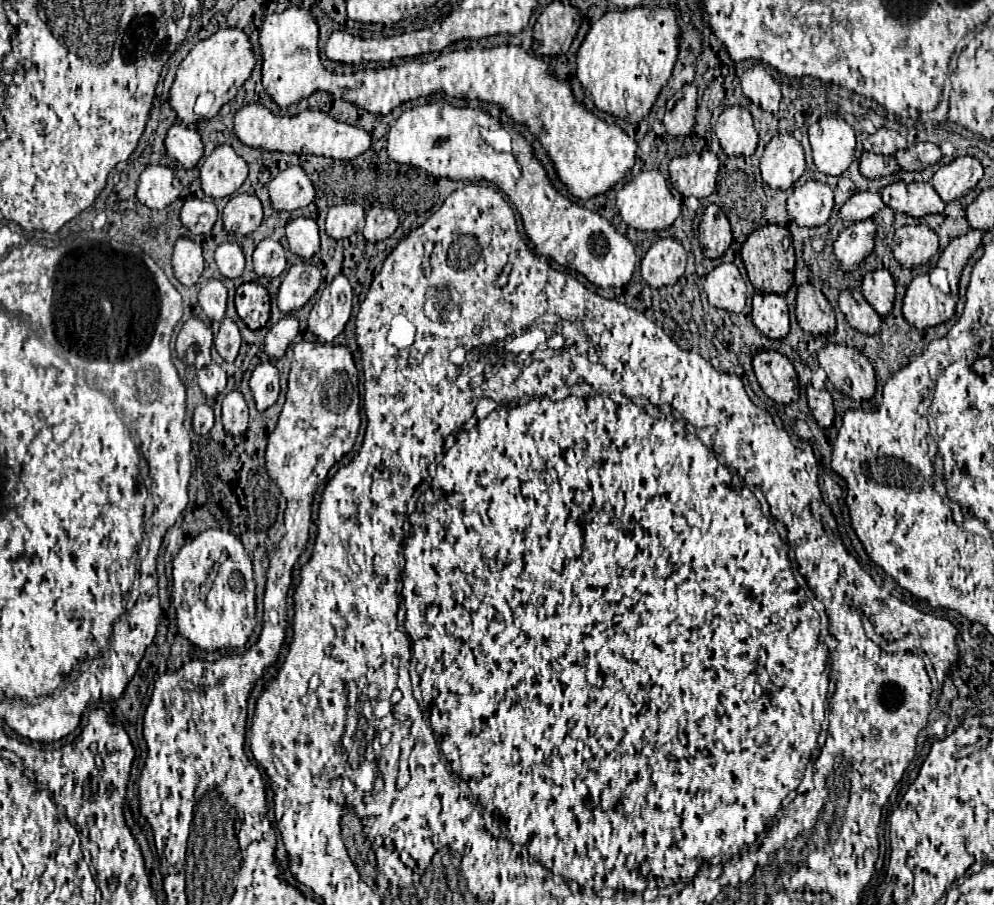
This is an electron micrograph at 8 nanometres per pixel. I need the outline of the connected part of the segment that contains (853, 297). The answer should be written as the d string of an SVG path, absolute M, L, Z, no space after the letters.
M843 290L839 296L839 308L845 314L851 328L869 336L881 330L879 314L869 306L869 302L859 290Z

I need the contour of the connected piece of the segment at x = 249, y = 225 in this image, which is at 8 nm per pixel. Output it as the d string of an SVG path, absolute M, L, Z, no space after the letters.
M251 194L233 196L223 208L223 230L233 236L247 236L259 228L263 208L259 198Z

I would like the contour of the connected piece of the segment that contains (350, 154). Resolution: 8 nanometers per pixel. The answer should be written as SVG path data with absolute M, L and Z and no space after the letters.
M261 104L243 106L235 114L233 132L249 148L261 148L269 152L287 152L287 154L313 154L313 156L339 158L339 160L353 160L371 146L369 132L357 126L349 126L345 122L337 122L327 112L305 110L291 118L291 116L275 116Z

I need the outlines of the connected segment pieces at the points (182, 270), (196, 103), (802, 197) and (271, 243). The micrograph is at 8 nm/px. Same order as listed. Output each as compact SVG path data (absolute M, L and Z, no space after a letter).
M179 238L173 250L173 272L175 278L185 286L195 286L203 274L203 252L201 246L189 238Z
M237 28L217 30L213 36L197 42L187 58L179 64L169 90L169 104L183 124L209 120L219 113L219 108L225 102L235 98L237 90L251 76L253 66L255 58L247 34Z
M809 180L803 186L797 186L793 194L787 198L789 218L797 226L805 228L825 224L831 218L833 206L833 190L817 180Z
M271 238L261 240L253 252L253 270L265 278L279 276L285 270L285 250L281 242Z

